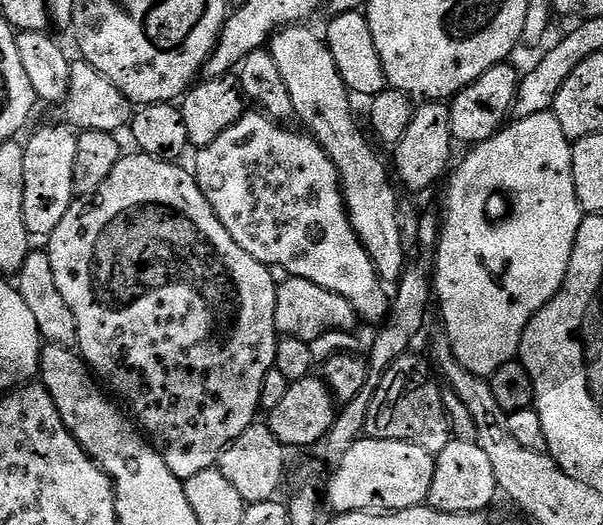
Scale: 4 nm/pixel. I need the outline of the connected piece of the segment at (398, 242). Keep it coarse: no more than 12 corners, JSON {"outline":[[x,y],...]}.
{"outline":[[299,23],[268,51],[342,180],[378,276],[408,269],[396,181],[358,130],[336,59]]}

